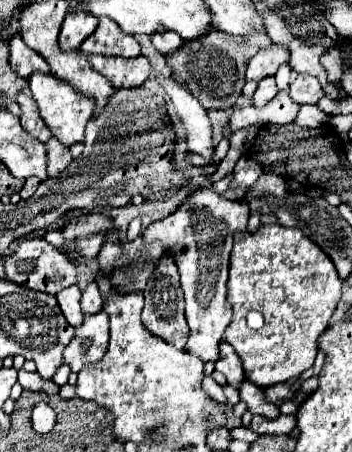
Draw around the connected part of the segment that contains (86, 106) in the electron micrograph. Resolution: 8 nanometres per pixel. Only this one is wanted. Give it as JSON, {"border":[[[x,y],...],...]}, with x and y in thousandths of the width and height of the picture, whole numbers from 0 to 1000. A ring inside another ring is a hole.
{"border":[[[91,162],[80,179],[85,179],[91,210],[108,228],[114,254],[131,268],[136,285],[153,294],[153,303],[170,316],[182,316],[188,325],[205,325],[216,316],[239,316],[239,281],[256,268],[256,259],[267,250],[267,232],[273,232],[267,215],[233,210],[216,197],[205,197],[199,184],[159,175],[148,166],[131,166],[131,162]]]}

